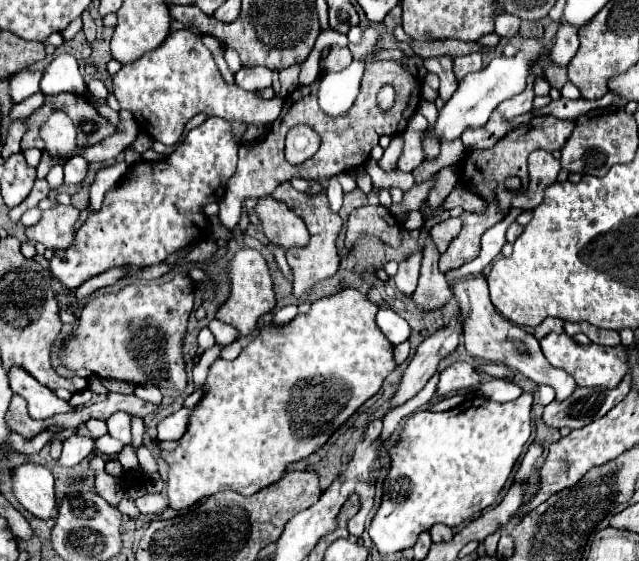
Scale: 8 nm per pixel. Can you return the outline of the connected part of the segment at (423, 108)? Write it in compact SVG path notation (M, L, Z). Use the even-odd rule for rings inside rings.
M421 101L421 103L419 103L419 113L423 113L423 115L427 117L429 125L433 125L435 119L437 119L437 107L435 107L435 103L431 103L431 101Z

